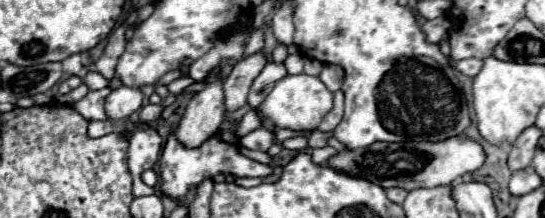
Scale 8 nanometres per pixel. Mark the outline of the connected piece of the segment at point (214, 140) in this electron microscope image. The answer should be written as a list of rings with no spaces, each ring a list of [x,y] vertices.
[[[175,133],[167,139],[165,147],[163,147],[163,153],[161,153],[161,163],[159,163],[159,173],[161,173],[161,179],[163,179],[163,193],[181,201],[185,197],[185,193],[189,191],[189,187],[195,187],[199,185],[203,179],[207,177],[215,177],[219,173],[225,173],[225,175],[235,175],[235,177],[267,177],[273,173],[273,169],[269,165],[263,165],[263,163],[257,163],[249,157],[243,157],[241,151],[231,145],[231,143],[225,143],[221,141],[219,137],[211,137],[209,141],[205,141],[205,145],[197,147],[197,149],[185,149],[177,139],[175,139]]]

